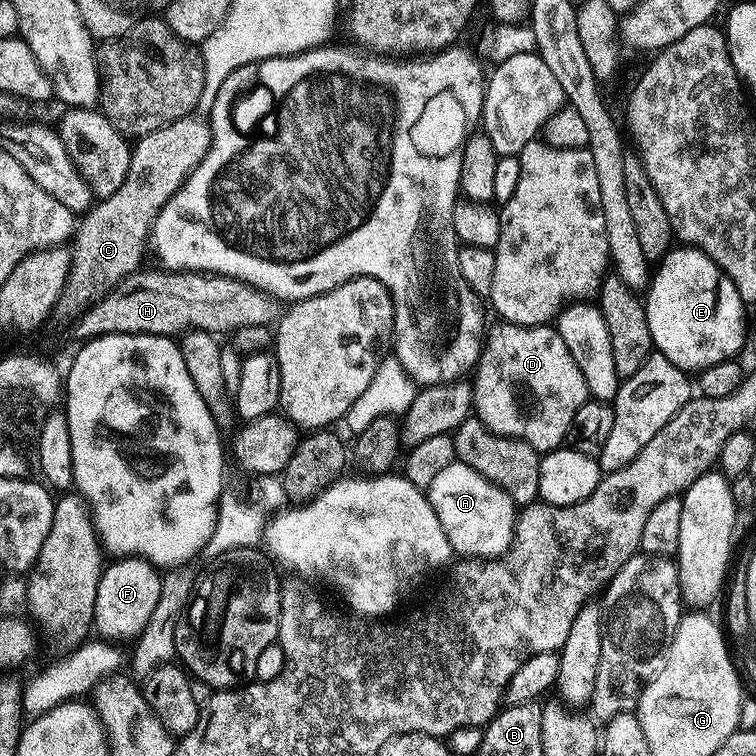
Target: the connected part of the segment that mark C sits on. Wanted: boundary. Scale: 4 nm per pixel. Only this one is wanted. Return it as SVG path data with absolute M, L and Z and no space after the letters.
M203 115L183 116L150 134L139 137L131 145L132 157L130 170L126 170L126 178L122 178L122 186L114 190L114 194L97 199L95 204L77 223L74 239L71 241L72 265L66 278L66 286L55 311L64 316L74 318L95 300L100 300L116 285L122 283L130 273L141 267L140 259L144 256L144 248L149 247L152 227L158 214L172 200L172 195L179 192L189 174L202 162L202 158L212 145L212 125Z

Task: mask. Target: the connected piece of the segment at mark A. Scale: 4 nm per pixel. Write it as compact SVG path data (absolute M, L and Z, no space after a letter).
M454 462L435 475L426 489L426 495L457 557L486 561L503 556L512 547L518 505L508 492L482 478L478 470L470 470L470 466Z

